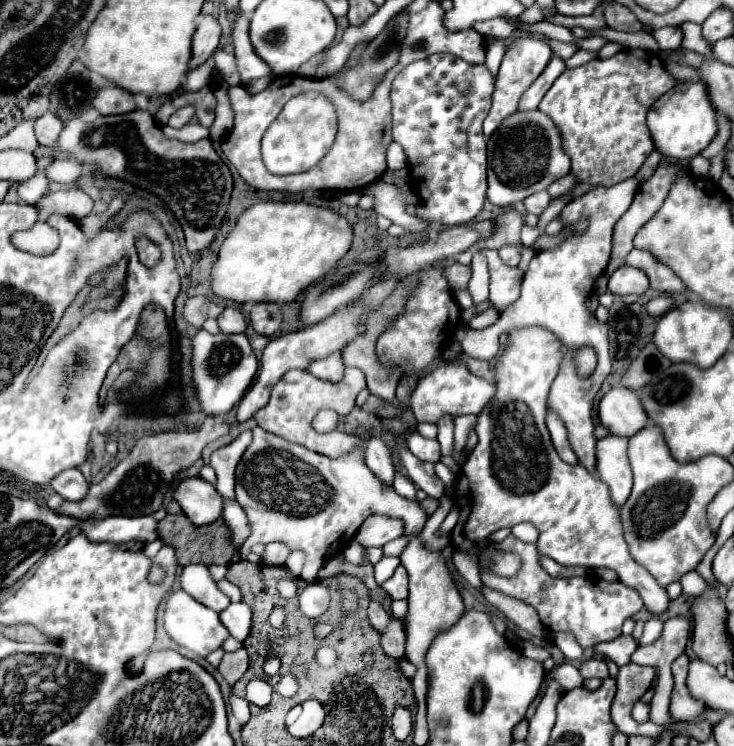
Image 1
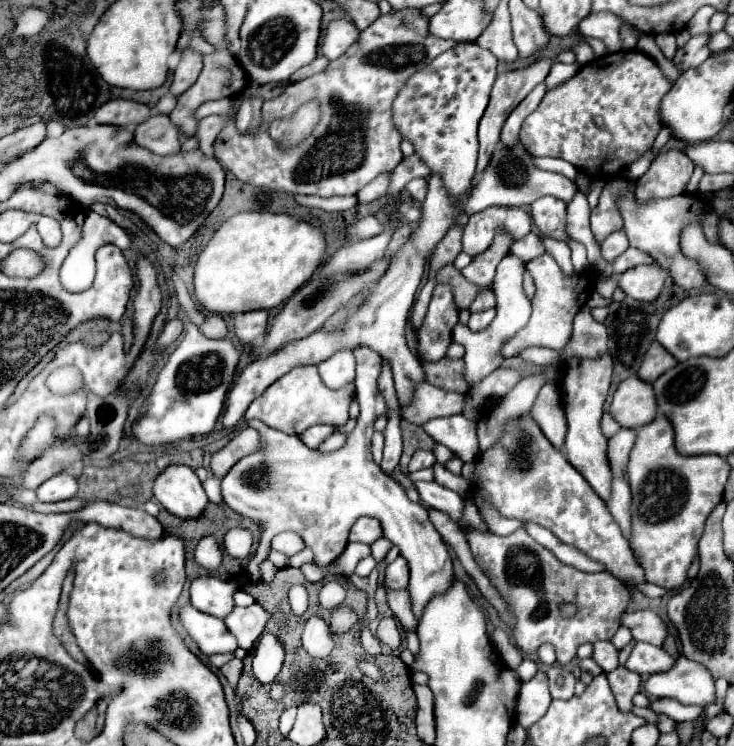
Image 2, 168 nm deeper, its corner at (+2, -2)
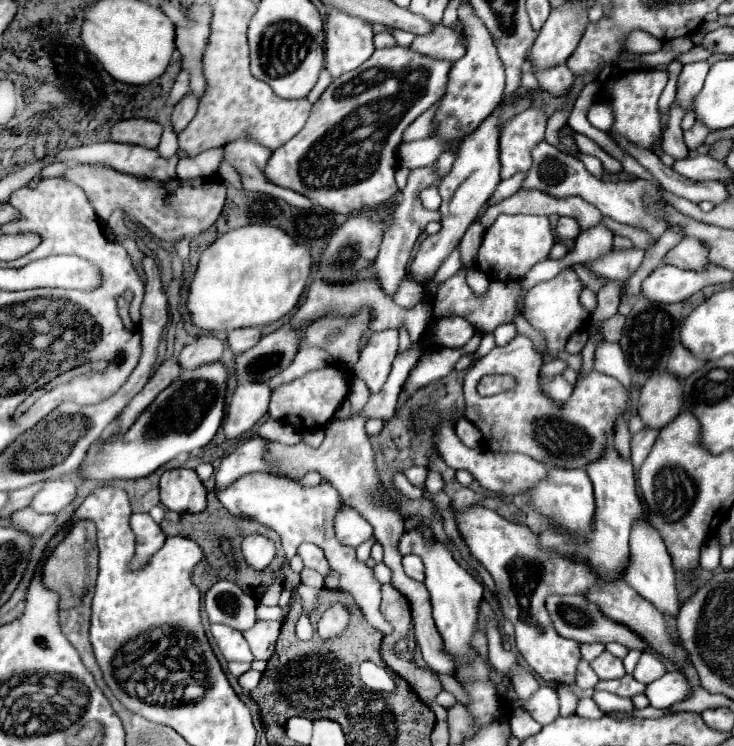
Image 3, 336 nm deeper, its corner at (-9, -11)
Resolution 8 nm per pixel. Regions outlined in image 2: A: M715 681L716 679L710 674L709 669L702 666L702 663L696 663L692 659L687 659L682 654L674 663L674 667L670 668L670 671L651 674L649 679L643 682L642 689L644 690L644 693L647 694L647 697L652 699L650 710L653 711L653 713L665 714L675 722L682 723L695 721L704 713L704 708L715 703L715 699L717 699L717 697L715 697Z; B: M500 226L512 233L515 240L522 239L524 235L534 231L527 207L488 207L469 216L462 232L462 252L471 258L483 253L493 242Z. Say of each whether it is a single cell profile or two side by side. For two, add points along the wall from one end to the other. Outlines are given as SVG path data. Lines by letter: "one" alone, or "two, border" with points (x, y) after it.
A: two, border (652, 701), (670, 697), (683, 704), (695, 704), (704, 707)
B: one

